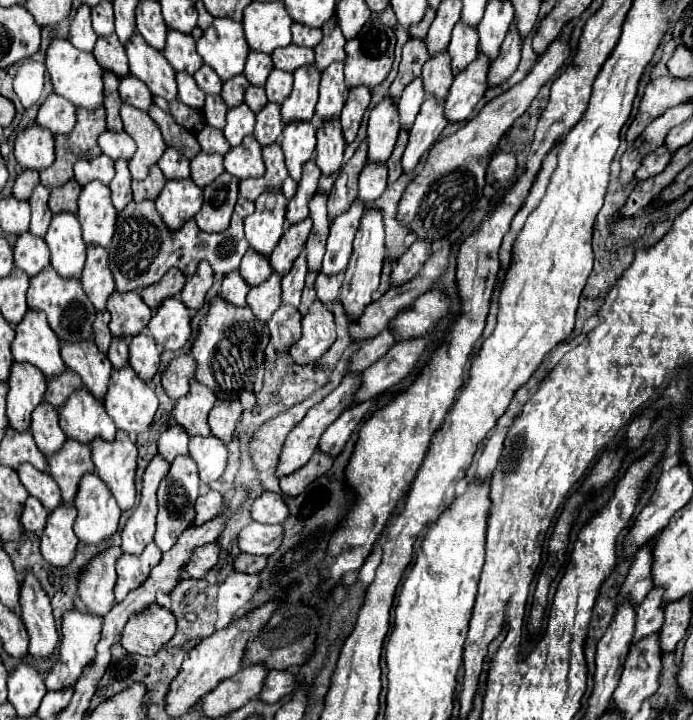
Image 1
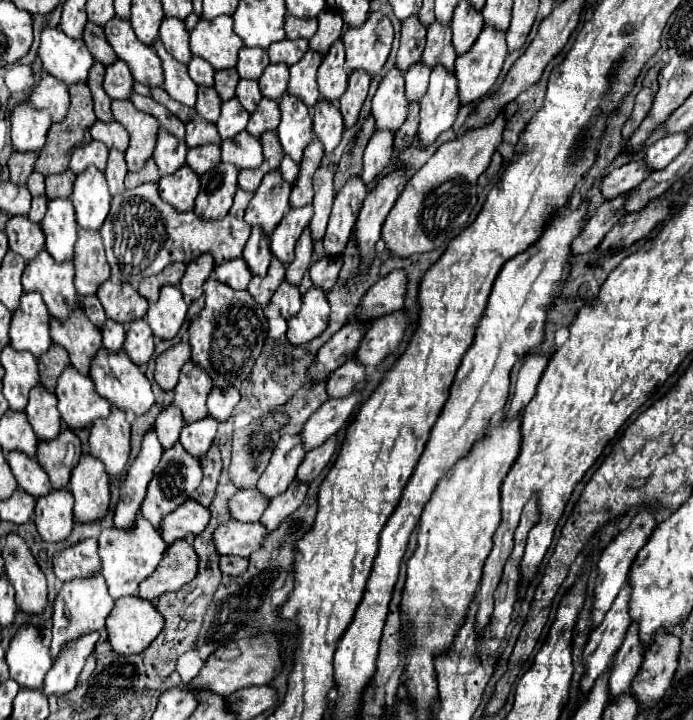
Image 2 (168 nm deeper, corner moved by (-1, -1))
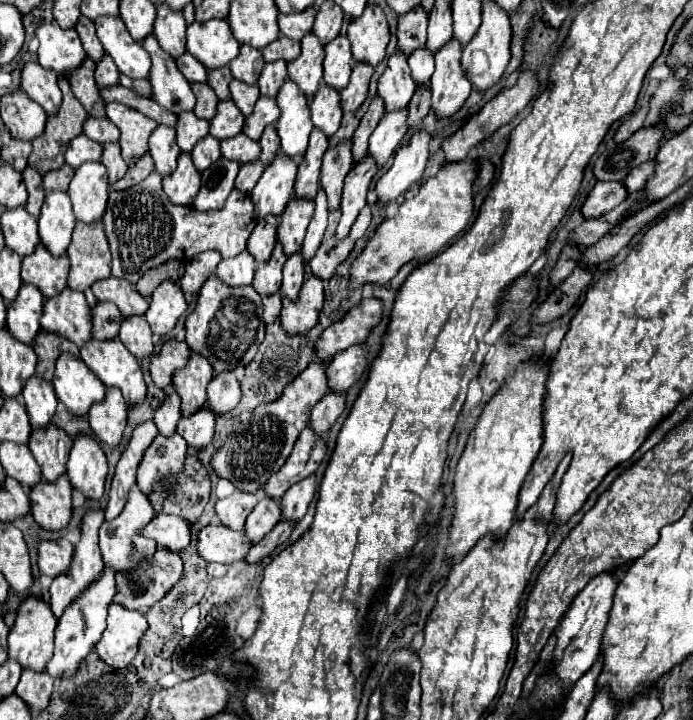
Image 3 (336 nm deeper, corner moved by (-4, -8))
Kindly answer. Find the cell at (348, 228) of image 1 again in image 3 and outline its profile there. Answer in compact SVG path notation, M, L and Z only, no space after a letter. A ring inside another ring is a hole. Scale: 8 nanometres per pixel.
M366 156L346 176L344 192L342 192L342 204L340 204L342 218L340 218L340 224L336 228L336 240L344 240L348 236L356 216L366 206L366 192L368 192L368 186L370 186L376 172L378 172L376 162L370 156Z

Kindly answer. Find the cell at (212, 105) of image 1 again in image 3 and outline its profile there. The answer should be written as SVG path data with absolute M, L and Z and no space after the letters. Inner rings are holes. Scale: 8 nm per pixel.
M192 84L192 90L196 94L196 108L194 114L198 118L204 120L212 120L216 114L216 106L218 106L218 96L214 94L214 90L210 90L208 84Z

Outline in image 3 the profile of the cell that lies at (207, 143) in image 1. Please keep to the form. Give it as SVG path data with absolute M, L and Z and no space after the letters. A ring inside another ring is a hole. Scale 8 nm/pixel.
M192 112L178 114L178 126L176 126L176 140L182 152L190 152L196 142L206 138L210 134L210 122L196 118Z

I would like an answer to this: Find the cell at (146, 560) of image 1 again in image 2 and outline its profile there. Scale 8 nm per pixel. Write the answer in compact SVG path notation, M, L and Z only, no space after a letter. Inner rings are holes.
M141 511L131 531L119 531L117 527L103 529L99 535L99 557L101 557L101 573L107 581L109 595L113 599L119 599L123 595L137 595L139 583L157 569L165 549L167 549L167 543L163 543L155 527L151 527L151 523L143 519Z

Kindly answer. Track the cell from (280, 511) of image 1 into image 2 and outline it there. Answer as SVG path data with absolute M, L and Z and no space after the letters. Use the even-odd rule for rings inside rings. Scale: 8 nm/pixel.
M239 489L229 501L227 501L227 507L229 507L229 515L241 523L255 523L259 521L259 517L263 515L263 511L267 509L269 501L259 495L257 489Z

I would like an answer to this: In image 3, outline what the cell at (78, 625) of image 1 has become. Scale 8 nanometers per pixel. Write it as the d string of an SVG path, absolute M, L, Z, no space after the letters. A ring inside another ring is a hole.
M88 512L82 520L82 540L74 550L74 562L70 574L62 574L52 580L50 608L56 618L90 586L104 570L104 562L98 548L98 528L104 522L104 512Z

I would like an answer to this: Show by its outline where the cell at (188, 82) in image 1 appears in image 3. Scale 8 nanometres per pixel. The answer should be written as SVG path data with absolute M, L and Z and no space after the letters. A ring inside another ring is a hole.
M150 34L142 42L144 50L152 58L152 70L150 70L150 84L152 84L152 100L156 100L162 108L172 110L174 114L180 112L192 112L196 106L194 92L190 88L190 82L182 78L182 72L176 66L176 60L166 54L158 40Z

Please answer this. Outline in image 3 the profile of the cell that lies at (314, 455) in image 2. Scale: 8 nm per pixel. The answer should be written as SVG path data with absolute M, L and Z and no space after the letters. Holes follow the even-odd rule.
M316 474L296 482L282 496L282 518L304 518L308 504L312 502L316 492Z

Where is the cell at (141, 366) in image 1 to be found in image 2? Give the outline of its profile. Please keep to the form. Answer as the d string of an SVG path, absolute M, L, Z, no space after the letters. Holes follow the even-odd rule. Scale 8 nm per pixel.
M139 319L135 323L127 325L127 337L125 337L125 353L137 363L145 365L153 355L153 333L147 327L145 319Z

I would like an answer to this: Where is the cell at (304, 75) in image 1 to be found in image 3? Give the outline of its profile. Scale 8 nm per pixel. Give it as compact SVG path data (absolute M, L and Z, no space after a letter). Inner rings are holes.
M306 34L306 38L302 38L302 54L294 62L288 62L288 78L308 98L312 98L316 94L316 90L320 88L320 82L322 82L322 60L324 60L324 48L322 48L322 44L318 42L318 38L314 38L314 34Z

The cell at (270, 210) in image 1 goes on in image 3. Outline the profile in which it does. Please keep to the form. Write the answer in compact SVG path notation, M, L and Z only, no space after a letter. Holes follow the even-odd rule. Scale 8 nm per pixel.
M278 158L264 170L262 178L250 192L254 212L258 218L280 216L294 196L296 164L290 158Z

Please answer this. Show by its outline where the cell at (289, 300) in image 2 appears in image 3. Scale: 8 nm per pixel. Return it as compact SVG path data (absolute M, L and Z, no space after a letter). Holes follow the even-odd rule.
M298 252L292 254L284 264L284 280L282 280L280 296L290 302L296 302L302 282L304 282L304 262L302 262L302 254Z

